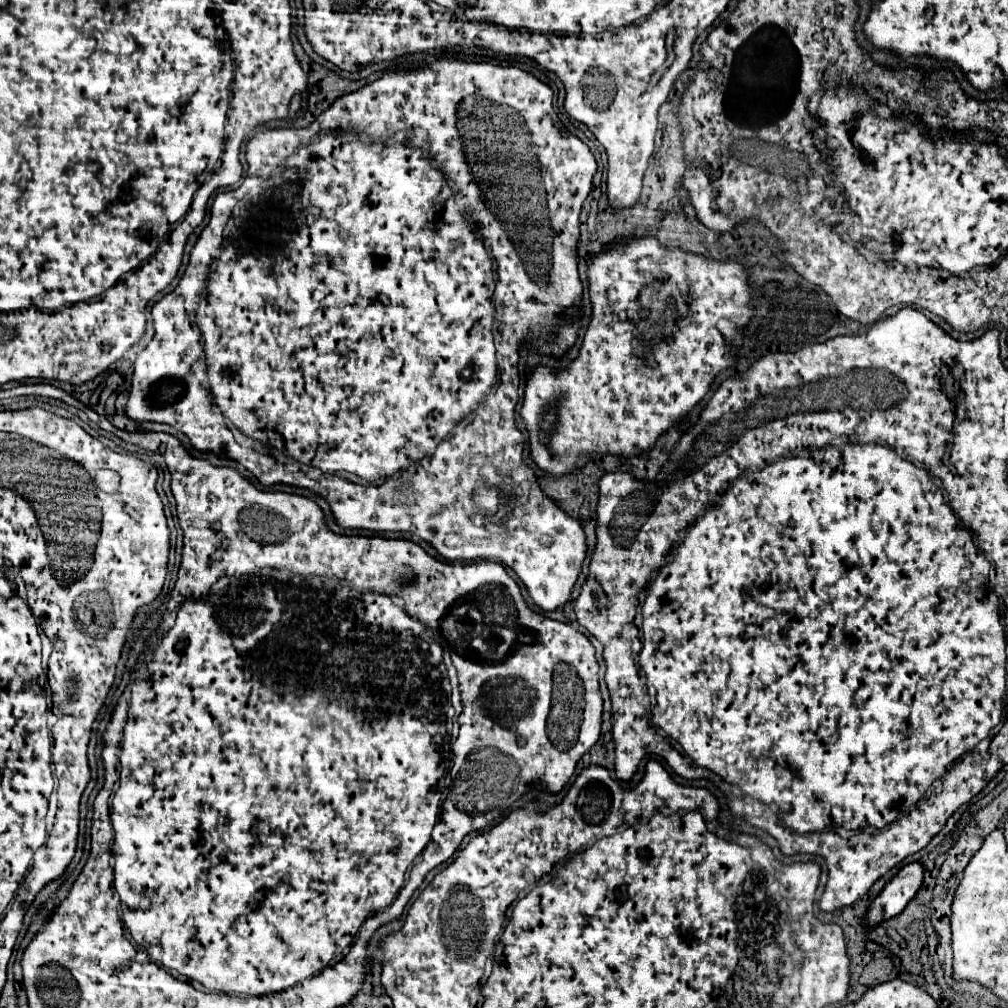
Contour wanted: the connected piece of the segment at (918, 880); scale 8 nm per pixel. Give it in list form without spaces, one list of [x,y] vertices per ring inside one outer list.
[[[911,862],[903,866],[899,874],[883,888],[883,892],[869,906],[865,922],[869,926],[875,926],[903,912],[903,908],[915,898],[915,894],[923,886],[923,874],[925,874],[925,866],[921,862]]]

